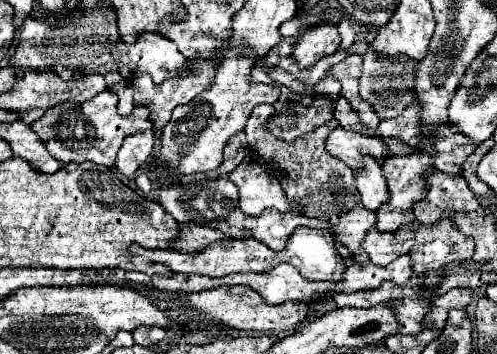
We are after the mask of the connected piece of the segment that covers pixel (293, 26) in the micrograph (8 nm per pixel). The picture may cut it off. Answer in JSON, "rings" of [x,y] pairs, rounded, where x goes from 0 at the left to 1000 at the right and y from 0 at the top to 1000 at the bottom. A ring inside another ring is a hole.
{"rings":[[[594,45],[590,56],[581,56],[581,62],[565,68],[561,90],[565,90],[565,102],[569,102],[569,107],[577,107],[577,102],[602,102],[602,90],[606,90],[606,51],[598,51],[598,45]]]}

